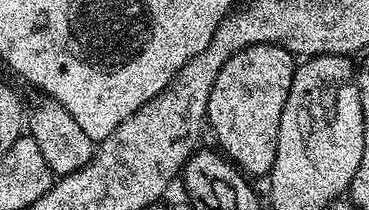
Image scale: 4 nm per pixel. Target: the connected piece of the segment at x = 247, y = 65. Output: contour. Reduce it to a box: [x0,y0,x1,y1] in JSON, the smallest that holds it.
[207,45,296,175]

